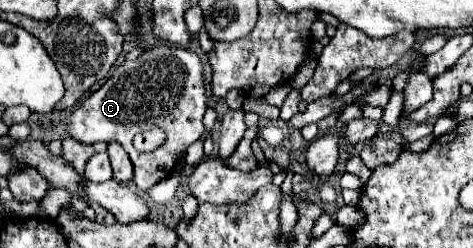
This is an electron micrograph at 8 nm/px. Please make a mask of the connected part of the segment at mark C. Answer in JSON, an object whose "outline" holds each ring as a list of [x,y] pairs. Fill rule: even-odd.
{"outline":[[[154,47],[146,49],[136,61],[124,61],[118,65],[112,77],[72,111],[66,129],[72,139],[84,145],[98,141],[120,143],[134,163],[134,185],[144,193],[158,181],[166,179],[176,169],[178,159],[188,145],[202,137],[202,117],[206,107],[208,93],[200,57],[194,51],[180,47]],[[152,127],[164,129],[164,143],[148,155],[138,153],[132,145],[134,135]]]}

